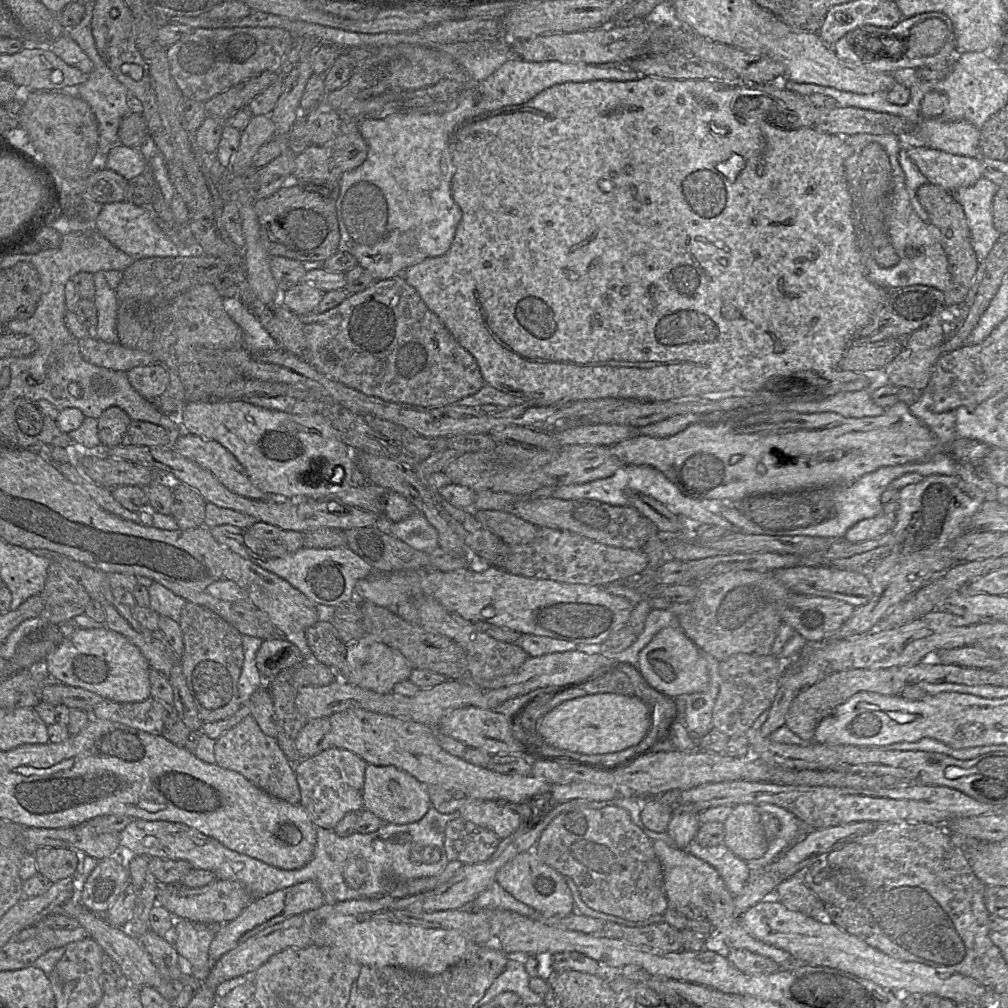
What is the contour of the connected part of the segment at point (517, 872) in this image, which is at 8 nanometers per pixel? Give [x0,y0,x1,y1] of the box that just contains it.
[496,851,574,917]

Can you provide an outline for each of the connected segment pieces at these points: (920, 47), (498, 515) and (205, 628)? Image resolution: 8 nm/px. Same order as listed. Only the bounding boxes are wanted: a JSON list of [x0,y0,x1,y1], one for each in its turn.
[[893,19,948,59],[473,510,538,545],[179,602,244,723]]

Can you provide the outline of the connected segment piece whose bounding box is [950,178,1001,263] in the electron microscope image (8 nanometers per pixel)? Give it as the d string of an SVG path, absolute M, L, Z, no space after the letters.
M981 178L971 186L962 187L950 192L952 198L959 203L964 210L971 233L971 244L979 263L985 260L993 245L1001 235L995 229L992 217L992 202L998 188L999 186L990 180Z

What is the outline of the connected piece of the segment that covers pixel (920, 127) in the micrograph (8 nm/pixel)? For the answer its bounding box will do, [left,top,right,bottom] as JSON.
[901,115,980,157]

